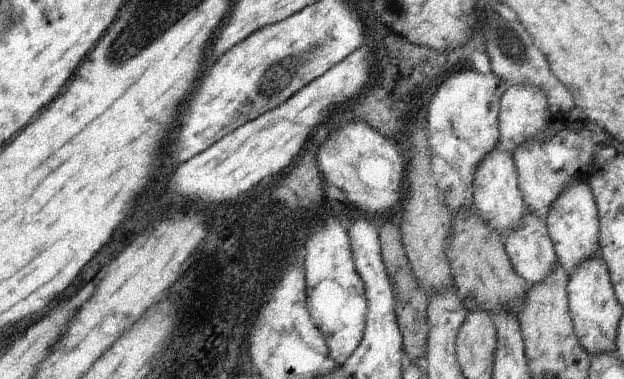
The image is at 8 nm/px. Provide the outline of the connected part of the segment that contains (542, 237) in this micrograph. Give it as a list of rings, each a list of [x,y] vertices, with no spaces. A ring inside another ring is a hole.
[[[533,211],[523,218],[523,224],[503,238],[516,272],[528,282],[528,286],[546,282],[560,265],[555,242],[549,233],[547,222]]]

